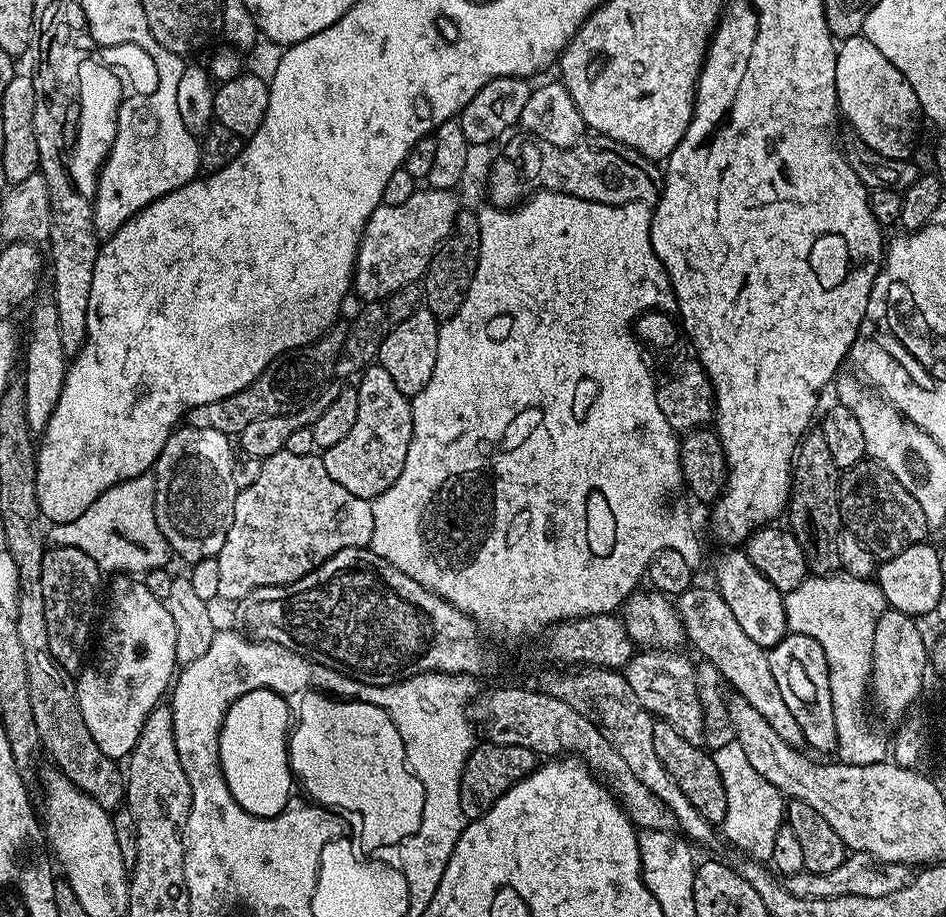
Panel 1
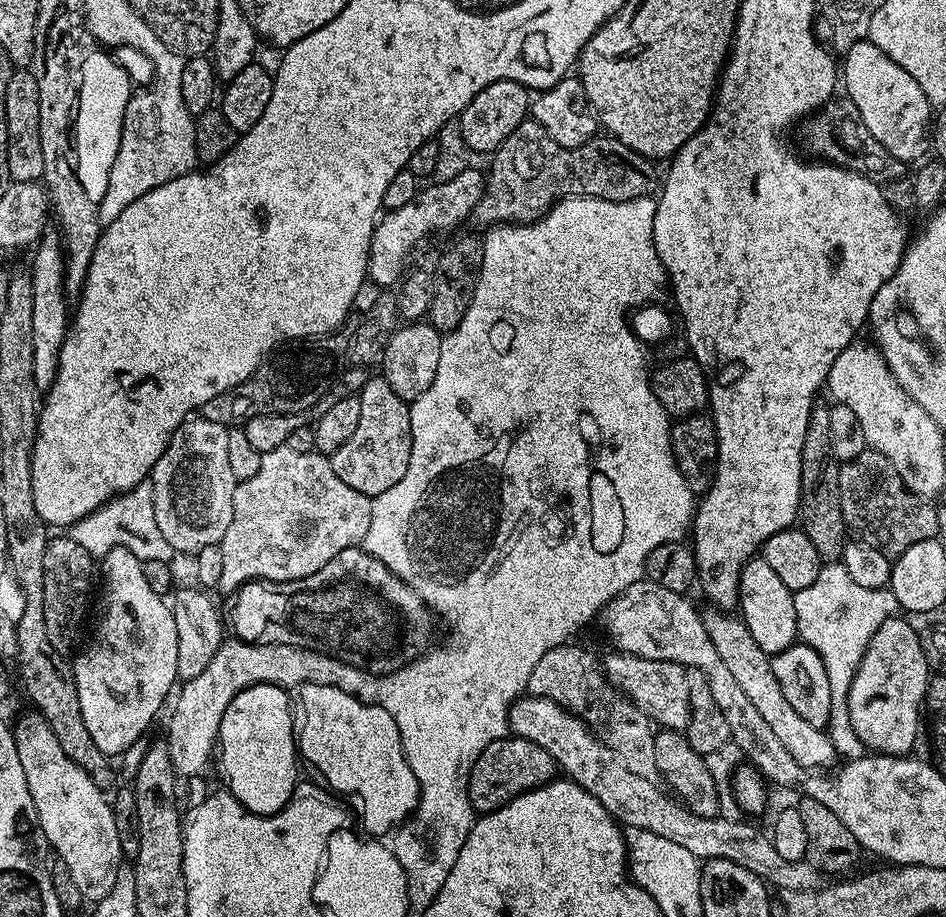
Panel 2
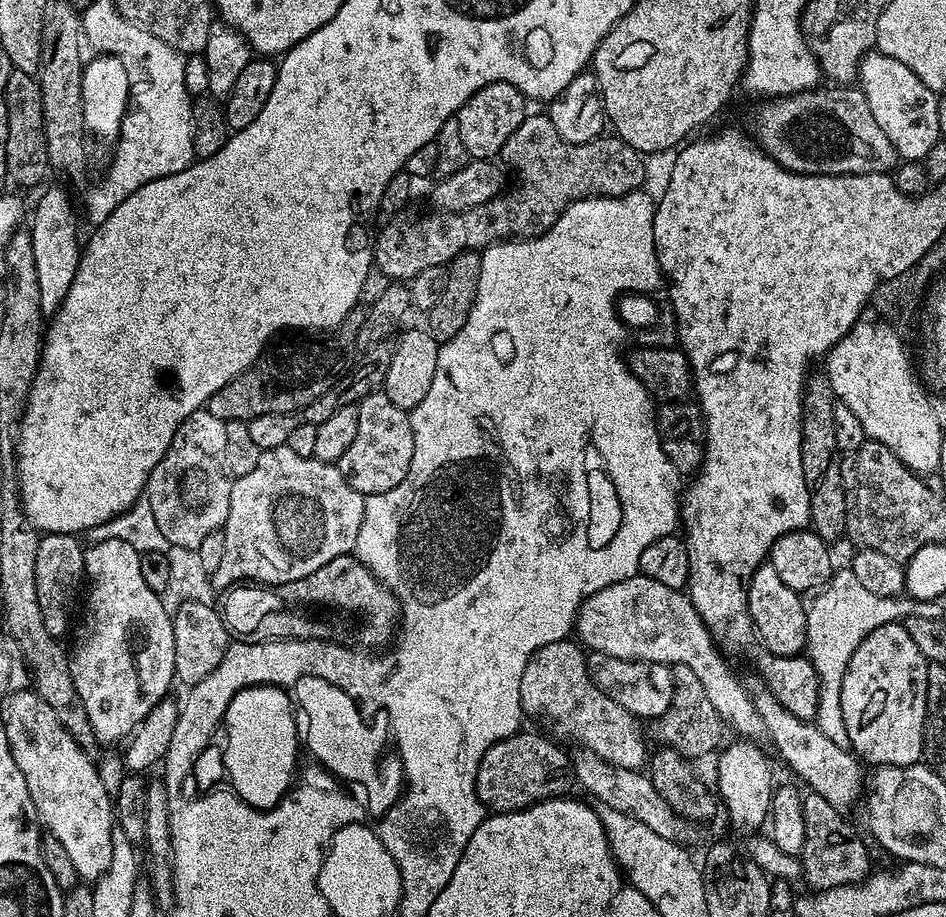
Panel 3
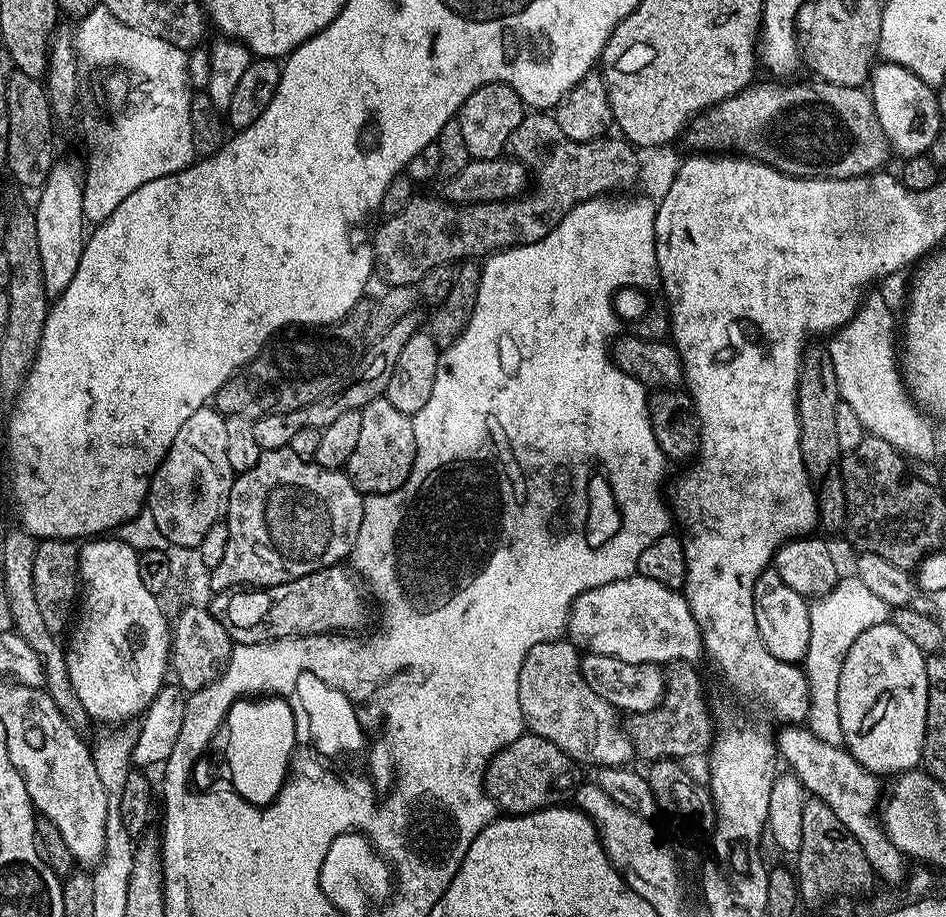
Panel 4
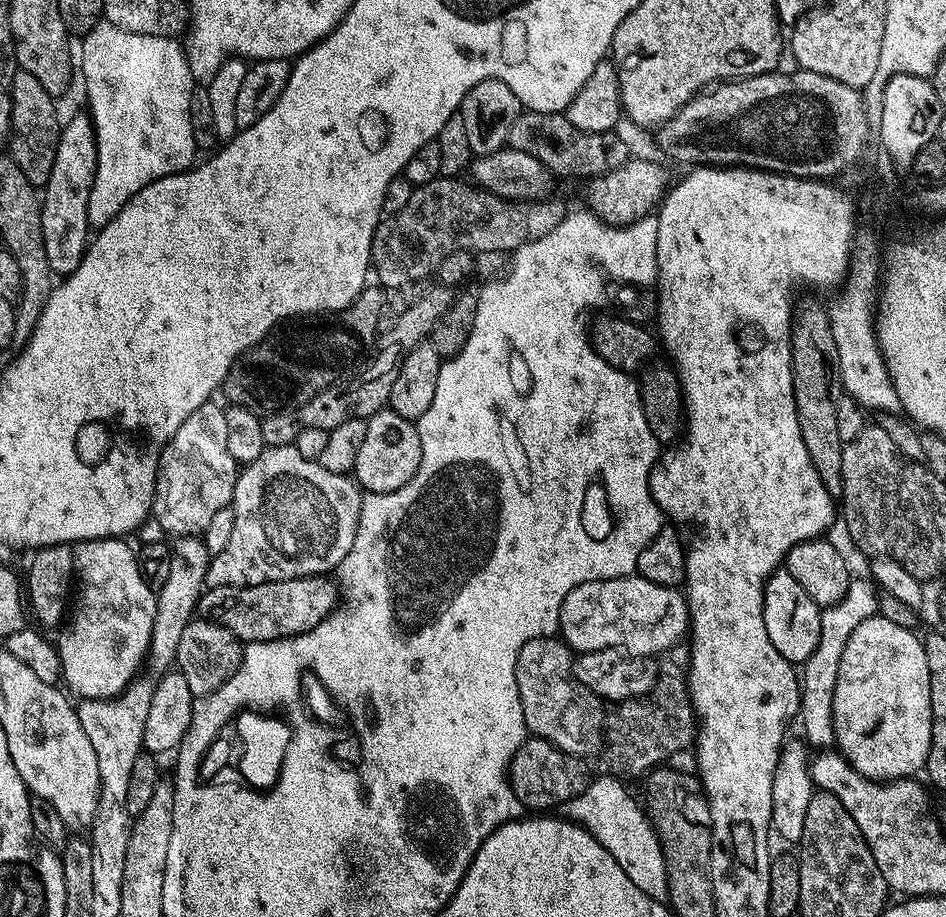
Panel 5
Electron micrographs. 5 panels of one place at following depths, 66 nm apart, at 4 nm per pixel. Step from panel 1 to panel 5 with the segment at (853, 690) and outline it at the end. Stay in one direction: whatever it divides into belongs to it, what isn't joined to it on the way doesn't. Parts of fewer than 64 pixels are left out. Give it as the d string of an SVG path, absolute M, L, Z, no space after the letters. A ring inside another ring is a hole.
M849 579L848 590L836 604L827 605L821 611L821 637L818 638L817 648L802 664L800 677L800 710L798 721L804 727L807 743L816 750L828 750L836 743L836 735L832 730L832 698L834 682L838 676L838 662L842 662L842 650L846 650L846 642L850 634L858 628L866 618L877 615L877 591L867 580ZM868 582L868 584L867 584ZM872 587L872 588L871 588ZM804 670L804 672L803 672ZM812 744L813 745L812 745Z

